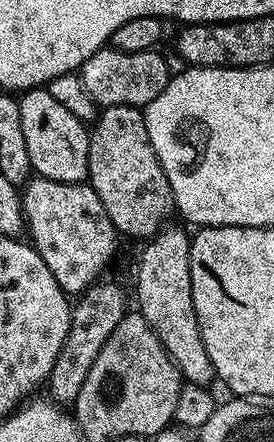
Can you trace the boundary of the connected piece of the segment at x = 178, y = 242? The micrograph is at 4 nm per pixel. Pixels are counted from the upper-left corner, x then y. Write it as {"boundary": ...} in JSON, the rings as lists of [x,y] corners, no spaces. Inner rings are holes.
{"boundary":[[[164,226],[162,231],[142,244],[139,268],[135,271],[135,295],[139,298],[138,314],[145,317],[153,334],[159,338],[186,382],[211,387],[217,376],[209,353],[205,353],[205,341],[201,341],[201,329],[197,325],[197,313],[193,309],[193,289],[189,273],[191,235],[179,227]]]}

